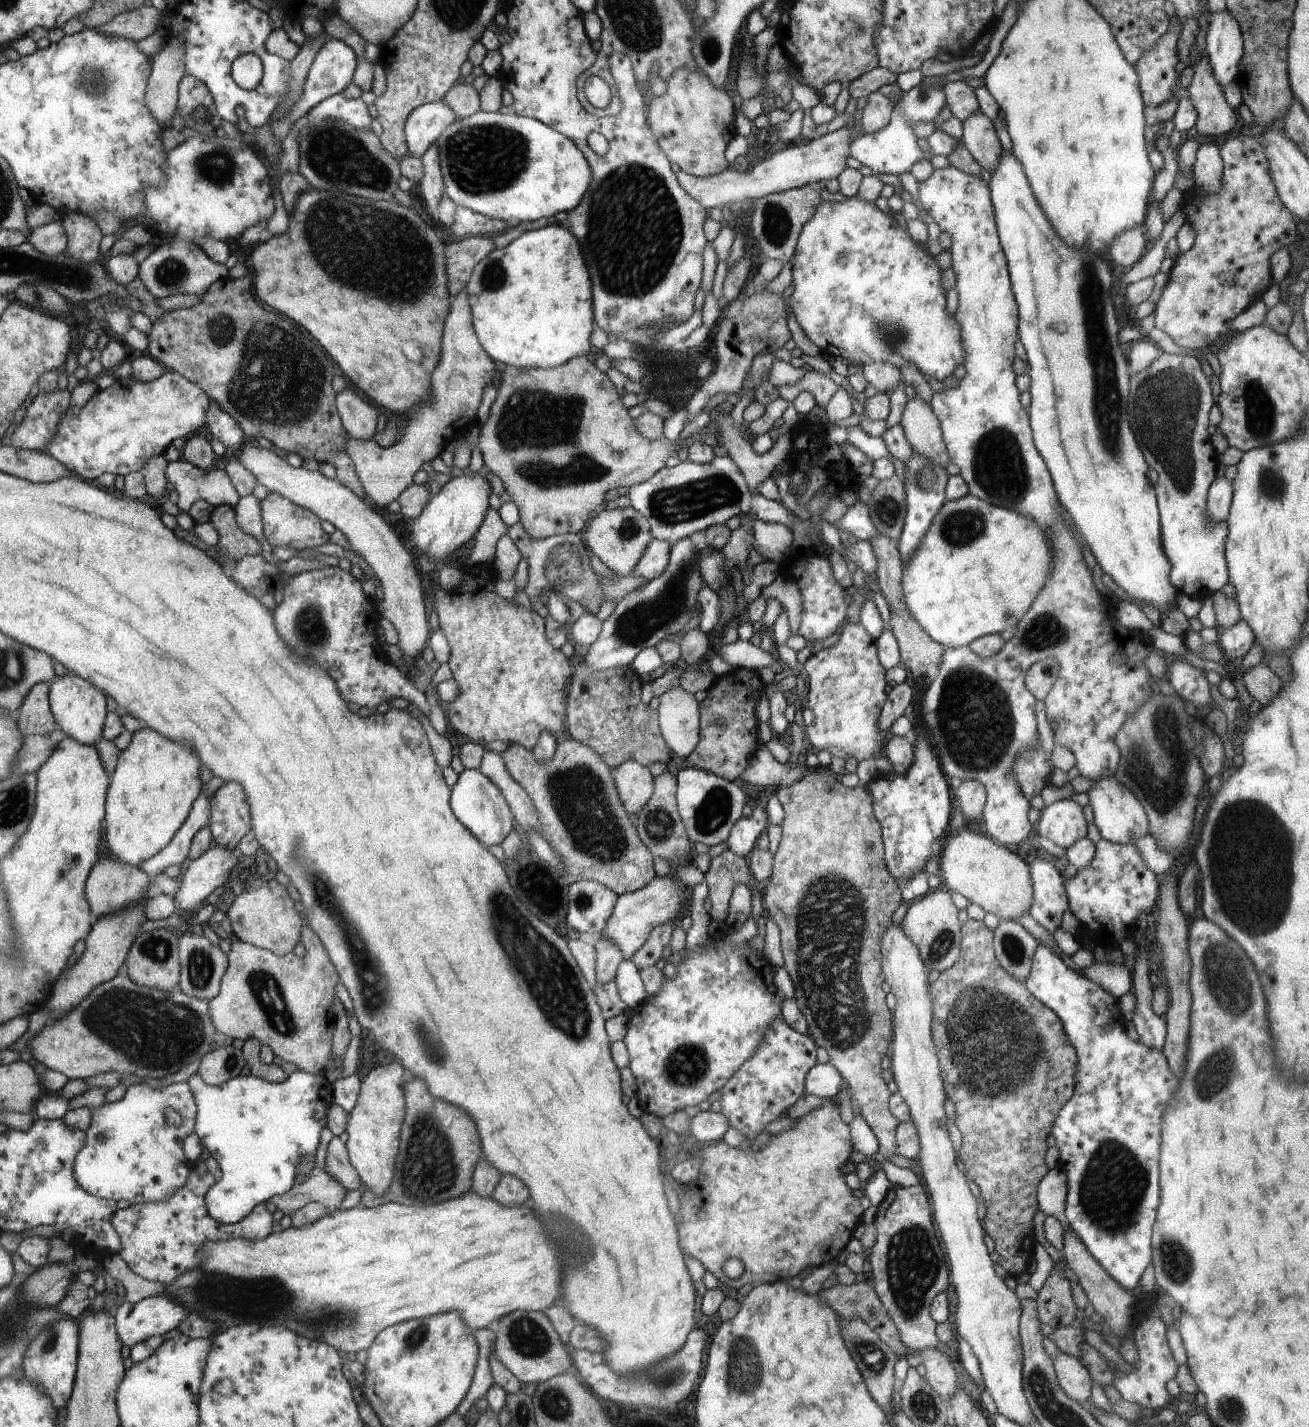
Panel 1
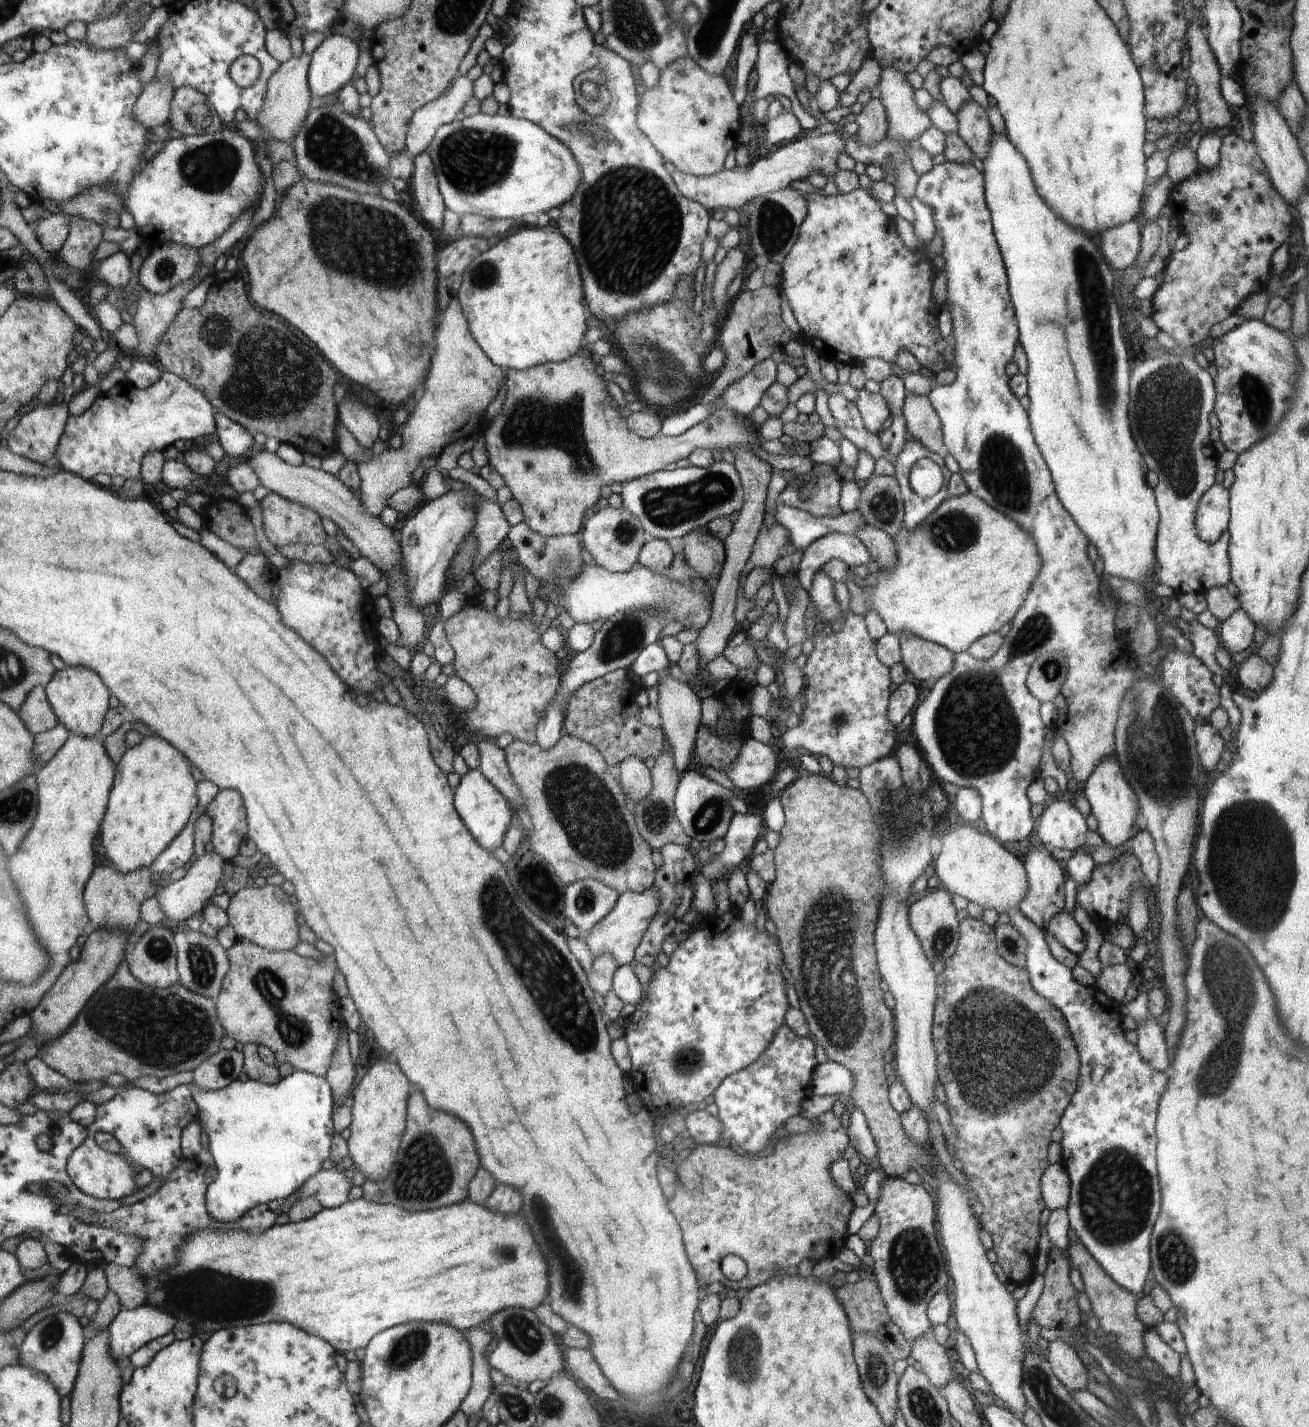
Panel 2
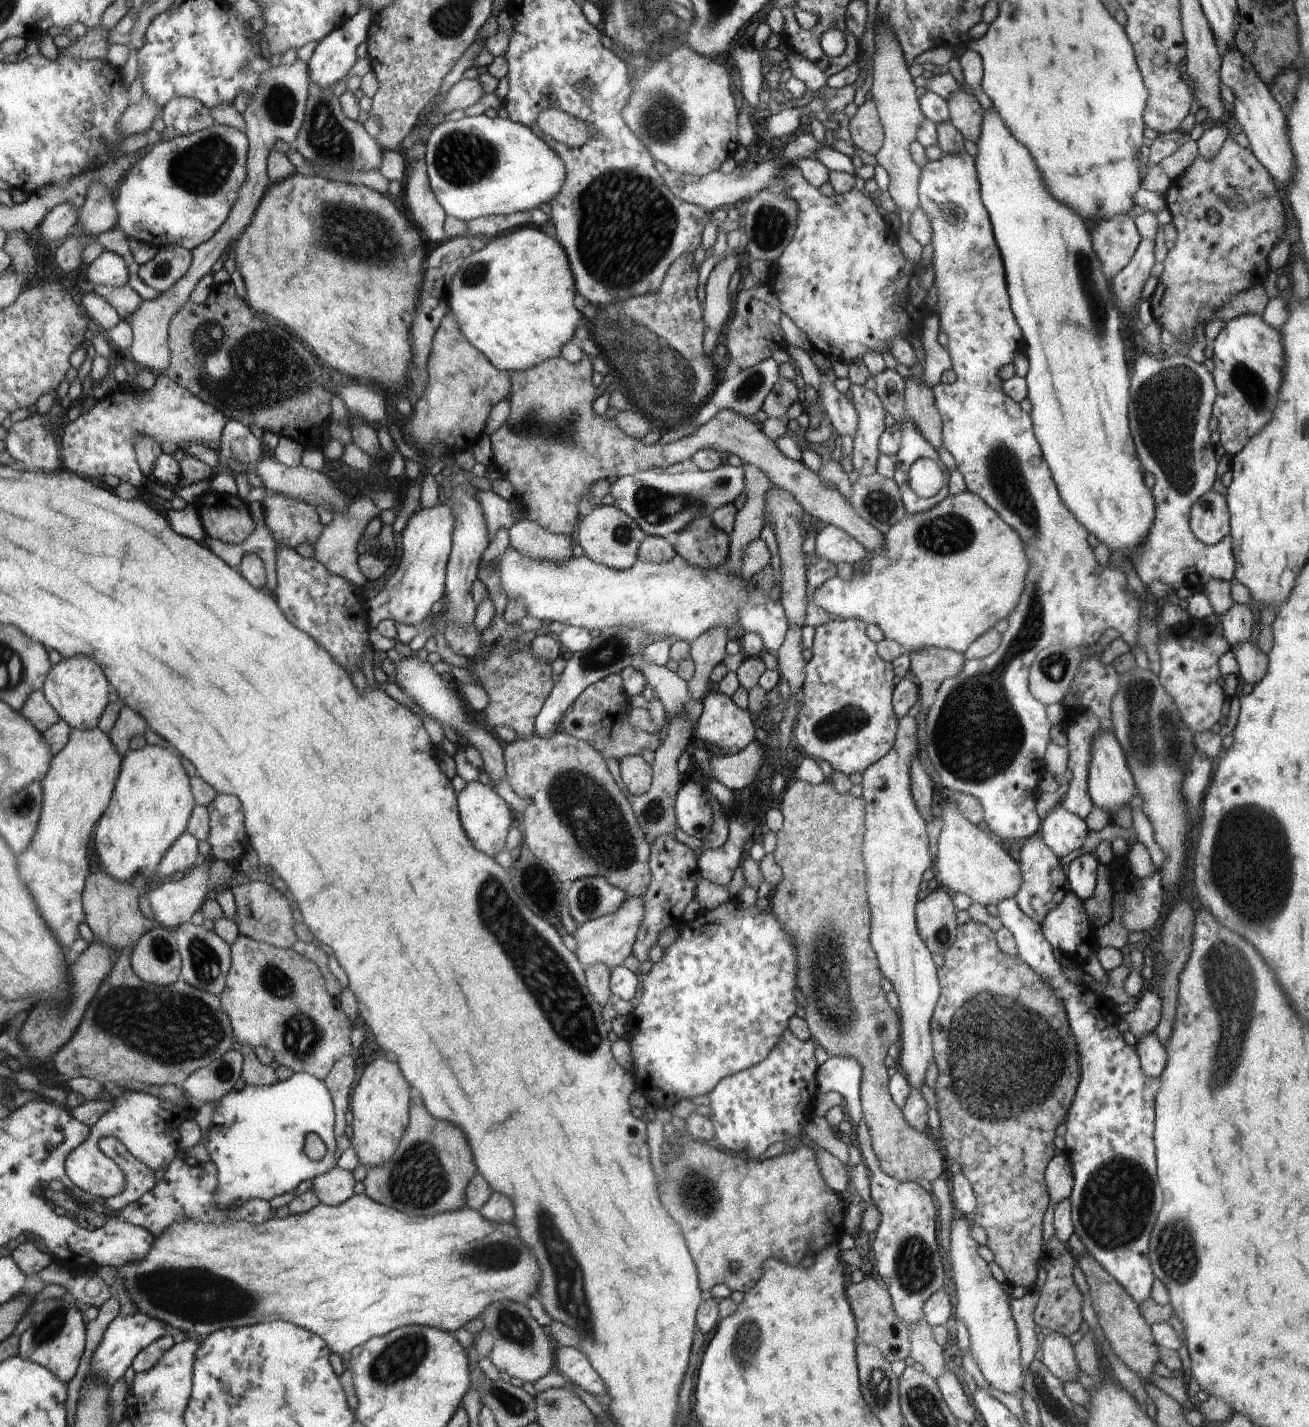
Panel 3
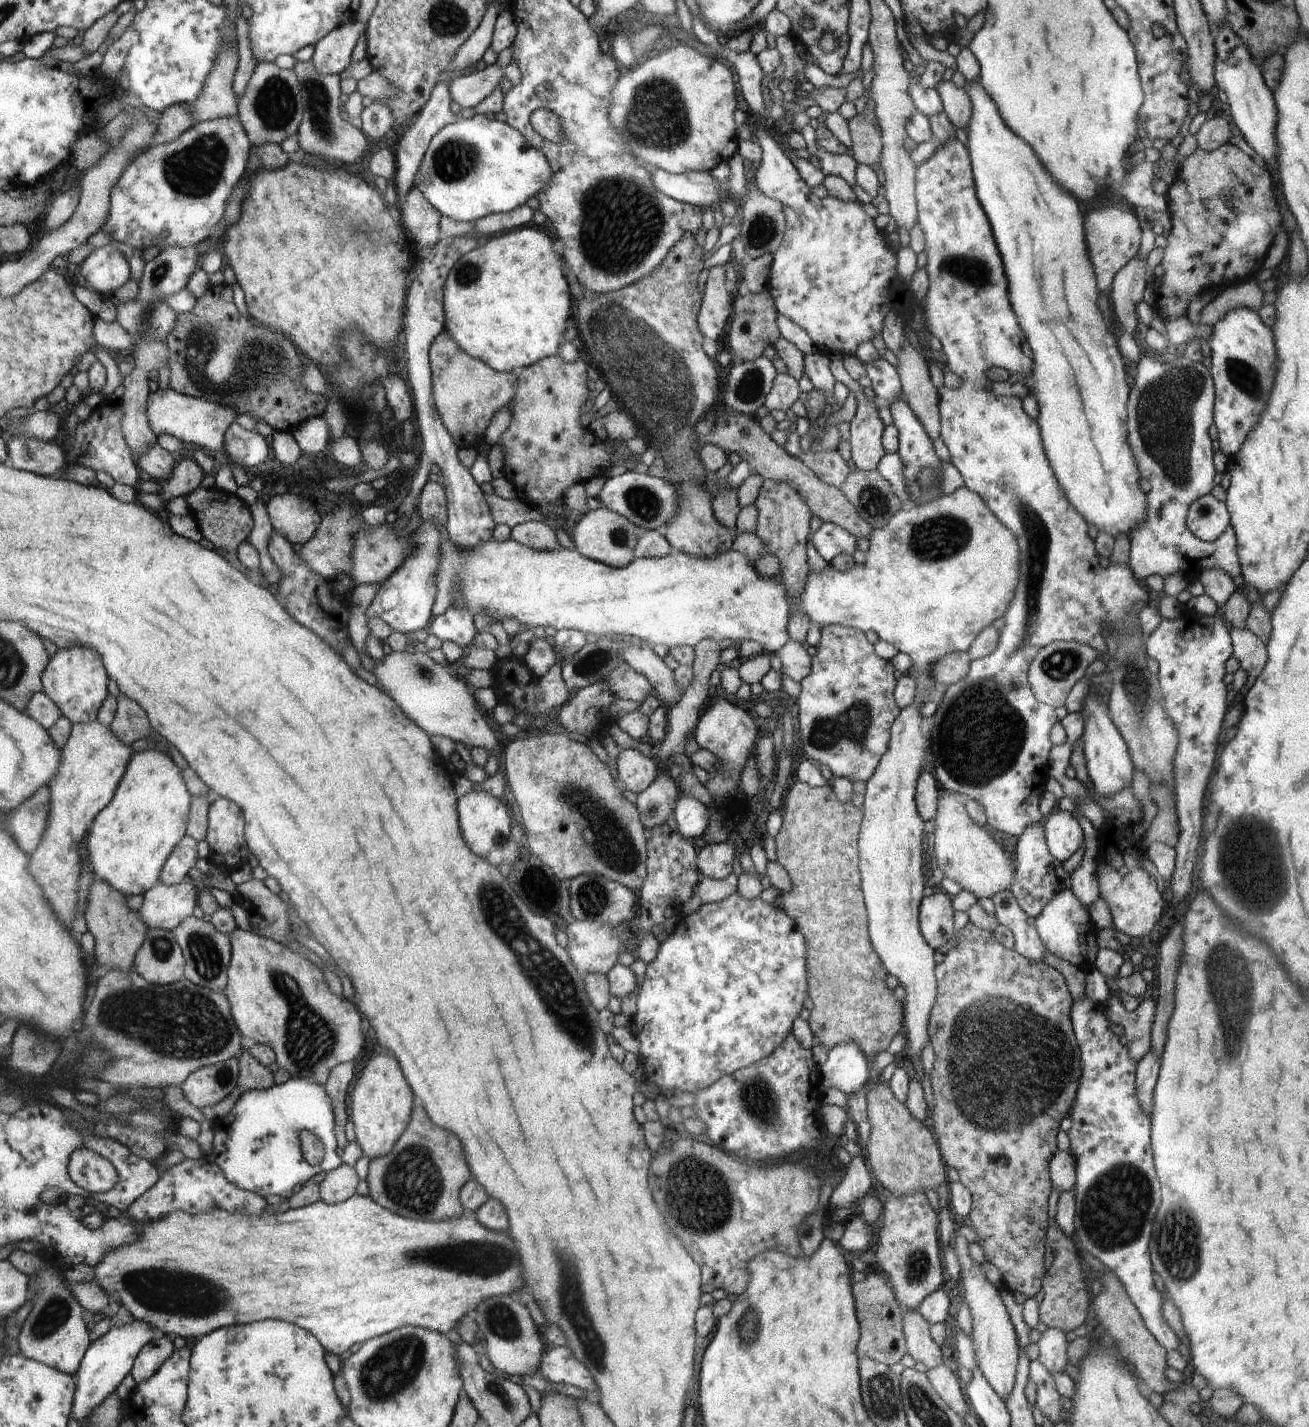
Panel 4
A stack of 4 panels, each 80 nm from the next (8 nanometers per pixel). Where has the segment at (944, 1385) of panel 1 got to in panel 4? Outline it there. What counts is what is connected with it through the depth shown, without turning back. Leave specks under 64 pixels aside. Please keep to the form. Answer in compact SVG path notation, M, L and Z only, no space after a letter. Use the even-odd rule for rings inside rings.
M904 1310L903 1333L907 1353L916 1362L922 1362L929 1370L942 1364L941 1349L931 1337L931 1324L918 1310Z

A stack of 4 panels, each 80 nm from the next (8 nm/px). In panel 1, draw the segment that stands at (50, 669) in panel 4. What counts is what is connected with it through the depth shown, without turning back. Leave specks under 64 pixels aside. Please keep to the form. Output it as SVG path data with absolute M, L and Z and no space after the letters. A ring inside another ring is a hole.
M70 672L66 676L56 677L49 688L49 705L58 728L62 729L66 737L77 740L81 745L92 746L102 738L101 734L103 733L105 718L108 713L106 710L106 695L90 681Z

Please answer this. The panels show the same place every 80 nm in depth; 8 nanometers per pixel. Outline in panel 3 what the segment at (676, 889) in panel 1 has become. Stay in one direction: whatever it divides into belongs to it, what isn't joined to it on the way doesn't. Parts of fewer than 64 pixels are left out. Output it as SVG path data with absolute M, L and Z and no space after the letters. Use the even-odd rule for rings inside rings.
M626 894L616 912L579 925L576 933L572 935L577 942L577 951L574 954L584 969L596 963L604 963L610 970L622 965L624 960L633 954L633 944L641 929L644 913L644 899Z

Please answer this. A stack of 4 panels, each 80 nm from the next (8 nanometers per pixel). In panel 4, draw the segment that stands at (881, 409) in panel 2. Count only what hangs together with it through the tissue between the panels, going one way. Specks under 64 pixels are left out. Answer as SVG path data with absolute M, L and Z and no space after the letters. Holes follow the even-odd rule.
M832 359L830 370L837 381L843 382L849 392L854 392L857 410L850 423L851 459L861 471L873 471L885 455L881 438L885 426L878 416L878 407L864 395L864 388L848 375L843 359Z

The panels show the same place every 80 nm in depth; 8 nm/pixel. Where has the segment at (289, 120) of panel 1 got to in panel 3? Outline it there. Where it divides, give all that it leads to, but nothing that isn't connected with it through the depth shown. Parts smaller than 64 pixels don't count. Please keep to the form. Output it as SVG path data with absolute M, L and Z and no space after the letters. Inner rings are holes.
M369 7L360 8L352 18L349 18L342 26L334 29L328 36L319 41L307 62L309 78L315 85L322 89L333 88L334 84L340 82L352 70L352 66L358 60L356 57L358 46L367 41L372 14L374 13L369 11Z

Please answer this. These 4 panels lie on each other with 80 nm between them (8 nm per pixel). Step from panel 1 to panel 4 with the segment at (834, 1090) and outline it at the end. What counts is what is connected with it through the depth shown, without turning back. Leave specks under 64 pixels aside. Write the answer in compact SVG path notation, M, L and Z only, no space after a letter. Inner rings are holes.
M844 1043L827 1051L827 1055L827 1061L819 1067L823 1088L836 1088L847 1097L857 1095L870 1076L870 1065L859 1046Z

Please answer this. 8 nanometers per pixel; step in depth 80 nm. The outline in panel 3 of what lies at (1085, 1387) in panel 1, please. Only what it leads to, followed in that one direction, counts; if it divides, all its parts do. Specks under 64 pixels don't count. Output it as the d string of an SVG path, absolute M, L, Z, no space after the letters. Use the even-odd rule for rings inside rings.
M1051 1333L1040 1344L1039 1358L1063 1383L1078 1380L1080 1367L1074 1357L1074 1344L1067 1336Z

